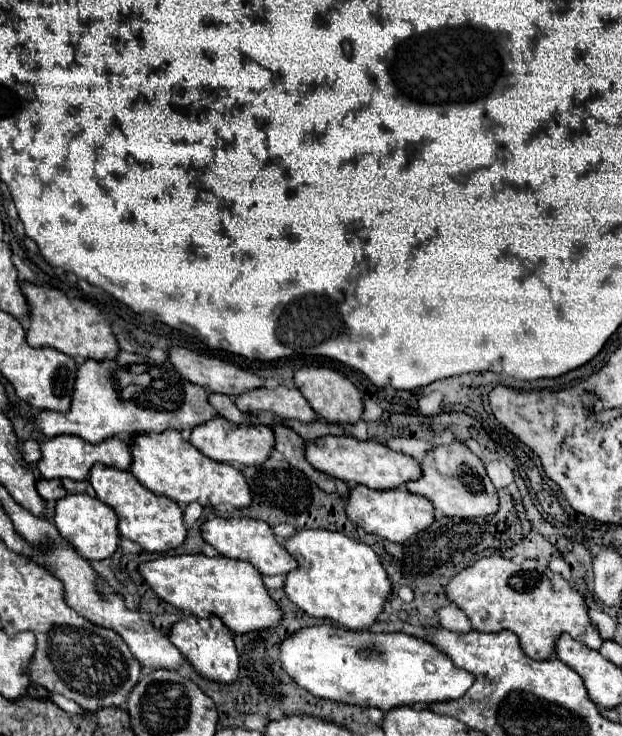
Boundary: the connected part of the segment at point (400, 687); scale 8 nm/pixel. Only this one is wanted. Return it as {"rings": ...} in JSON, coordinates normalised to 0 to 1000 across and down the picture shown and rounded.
{"rings":[[[498,851],[486,853],[482,859],[469,861],[453,872],[450,880],[450,894],[453,905],[463,913],[476,929],[482,929],[489,938],[502,940],[511,948],[537,951],[537,954],[553,954],[553,957],[569,957],[579,962],[611,962],[611,965],[630,965],[640,959],[656,959],[662,957],[698,957],[698,954],[714,954],[714,951],[733,951],[746,946],[756,932],[762,929],[762,918],[752,910],[743,910],[730,905],[730,899],[707,886],[698,875],[691,875],[682,867],[669,867],[650,859],[640,861],[601,861],[592,856],[566,859],[540,851]]]}

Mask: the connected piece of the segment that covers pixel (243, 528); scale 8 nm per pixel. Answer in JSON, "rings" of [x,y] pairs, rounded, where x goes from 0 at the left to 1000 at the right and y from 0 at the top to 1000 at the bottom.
{"rings":[[[338,704],[325,712],[325,728],[334,739],[341,739],[363,758],[402,764],[424,783],[437,783],[437,780],[460,783],[463,777],[479,772],[479,764],[460,750],[460,745],[453,739],[447,739],[437,717],[424,707],[408,707],[408,704]]]}

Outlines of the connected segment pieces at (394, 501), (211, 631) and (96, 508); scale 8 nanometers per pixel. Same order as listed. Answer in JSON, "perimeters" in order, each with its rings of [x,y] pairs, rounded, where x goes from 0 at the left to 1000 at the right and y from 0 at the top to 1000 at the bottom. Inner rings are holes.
{"perimeters":[[[[572,660],[563,668],[556,682],[556,698],[566,709],[572,709],[592,726],[605,726],[627,736],[653,736],[662,728],[688,720],[698,712],[698,688],[688,677],[656,668],[653,663],[637,666],[595,666],[585,660]]],[[[315,837],[293,840],[277,851],[270,867],[325,921],[350,927],[350,929],[379,927],[379,921],[383,921],[383,886],[376,878],[373,859],[357,848],[354,840],[347,840],[347,837],[341,837],[341,840],[315,840]]],[[[109,671],[100,679],[90,682],[90,698],[87,698],[87,712],[103,734],[109,734],[129,755],[138,761],[167,761],[177,758],[193,736],[193,723],[190,723],[190,701],[186,696],[161,682],[158,677],[145,677],[141,671]]]]}

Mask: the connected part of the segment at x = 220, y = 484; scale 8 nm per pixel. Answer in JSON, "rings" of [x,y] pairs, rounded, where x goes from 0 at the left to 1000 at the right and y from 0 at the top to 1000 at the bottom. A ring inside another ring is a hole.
{"rings":[[[264,584],[257,590],[225,590],[212,595],[212,644],[241,668],[267,674],[286,685],[318,682],[322,688],[350,688],[370,682],[379,690],[399,690],[405,671],[392,644],[373,630],[357,630],[322,617],[286,584]]]}

